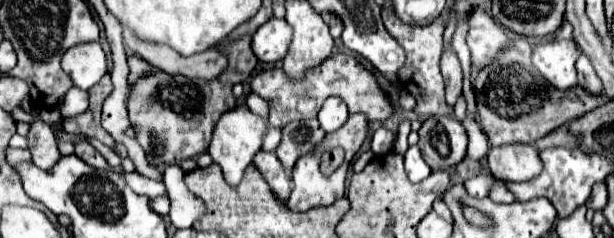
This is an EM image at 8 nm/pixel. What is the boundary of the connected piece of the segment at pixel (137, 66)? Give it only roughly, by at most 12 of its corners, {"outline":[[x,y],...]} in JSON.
{"outline":[[129,55],[129,81],[151,71],[149,63]]}

